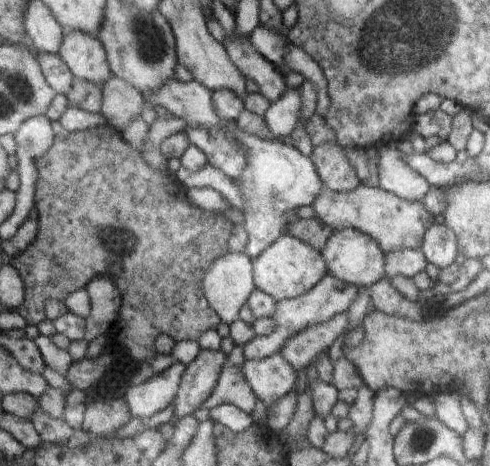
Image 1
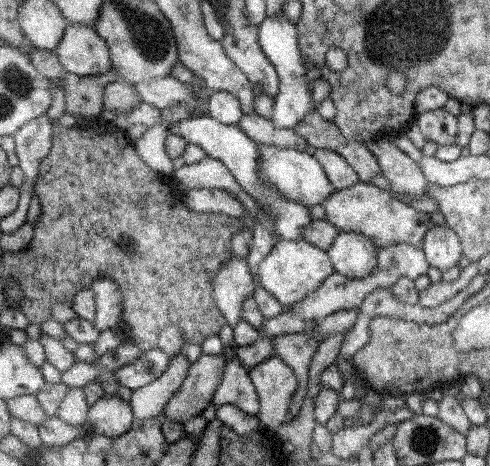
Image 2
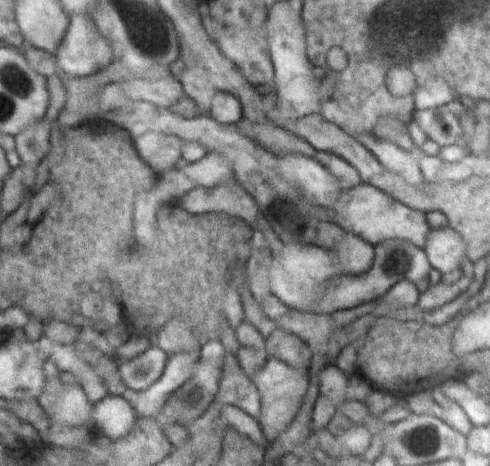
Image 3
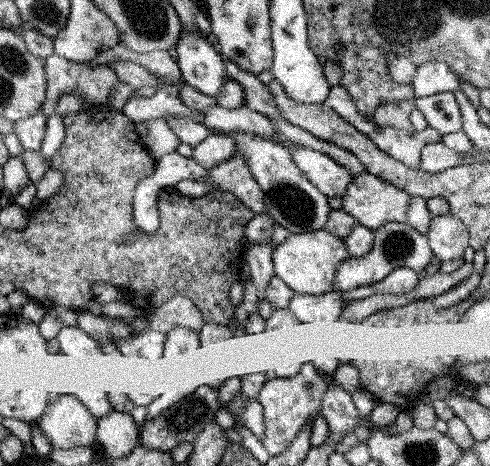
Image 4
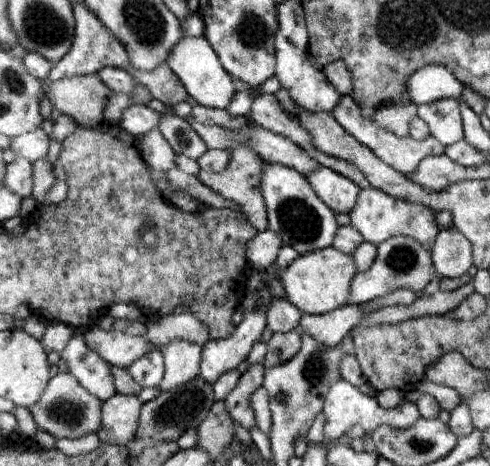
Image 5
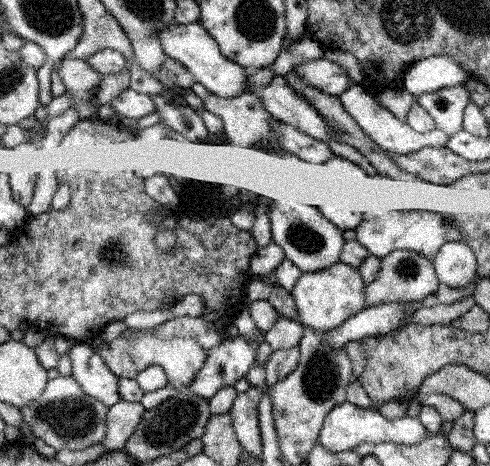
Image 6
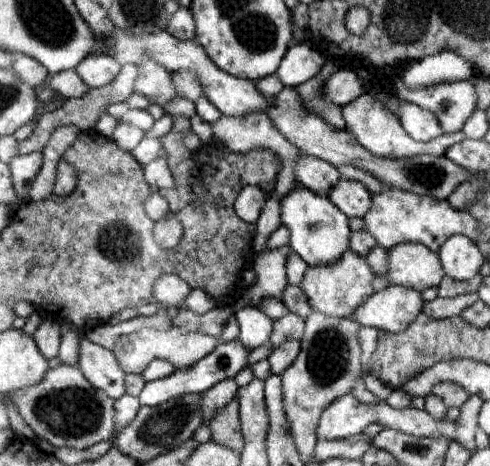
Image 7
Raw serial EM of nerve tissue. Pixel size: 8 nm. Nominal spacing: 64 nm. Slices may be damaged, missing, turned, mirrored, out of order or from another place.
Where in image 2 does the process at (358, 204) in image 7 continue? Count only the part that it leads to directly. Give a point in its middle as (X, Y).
(301, 178)

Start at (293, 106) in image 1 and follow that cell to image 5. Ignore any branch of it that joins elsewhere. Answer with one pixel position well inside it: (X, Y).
(309, 86)

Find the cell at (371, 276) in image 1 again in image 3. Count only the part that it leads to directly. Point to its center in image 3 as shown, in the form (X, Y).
(357, 255)

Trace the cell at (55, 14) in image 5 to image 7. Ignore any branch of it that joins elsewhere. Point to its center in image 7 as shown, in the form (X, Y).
(36, 16)

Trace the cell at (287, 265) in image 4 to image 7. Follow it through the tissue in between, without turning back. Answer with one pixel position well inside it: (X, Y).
(340, 290)

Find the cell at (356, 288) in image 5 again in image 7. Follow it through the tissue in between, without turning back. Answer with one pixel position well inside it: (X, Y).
(413, 266)

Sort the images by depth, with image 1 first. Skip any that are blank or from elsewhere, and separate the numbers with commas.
1, 2, 3, 4, 5, 6, 7

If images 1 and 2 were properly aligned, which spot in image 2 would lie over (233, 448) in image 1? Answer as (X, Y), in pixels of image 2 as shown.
(233, 448)

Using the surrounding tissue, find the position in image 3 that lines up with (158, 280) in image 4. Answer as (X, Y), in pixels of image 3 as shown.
(158, 299)

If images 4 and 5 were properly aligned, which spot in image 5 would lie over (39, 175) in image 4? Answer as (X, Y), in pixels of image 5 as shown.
(39, 187)

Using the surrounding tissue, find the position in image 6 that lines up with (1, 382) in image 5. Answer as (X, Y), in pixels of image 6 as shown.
(0, 389)

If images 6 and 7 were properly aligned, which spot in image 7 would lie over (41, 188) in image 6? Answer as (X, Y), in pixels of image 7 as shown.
(42, 177)

